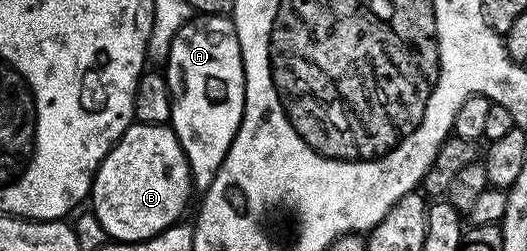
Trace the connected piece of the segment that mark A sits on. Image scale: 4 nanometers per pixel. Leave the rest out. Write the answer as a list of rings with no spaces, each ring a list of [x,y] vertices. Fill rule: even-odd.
[[[226,17],[191,18],[174,38],[170,55],[164,64],[164,74],[172,97],[172,117],[169,126],[173,127],[188,157],[190,176],[194,179],[195,188],[205,189],[212,185],[236,137],[246,104],[246,74],[242,64],[240,41],[233,22]]]

